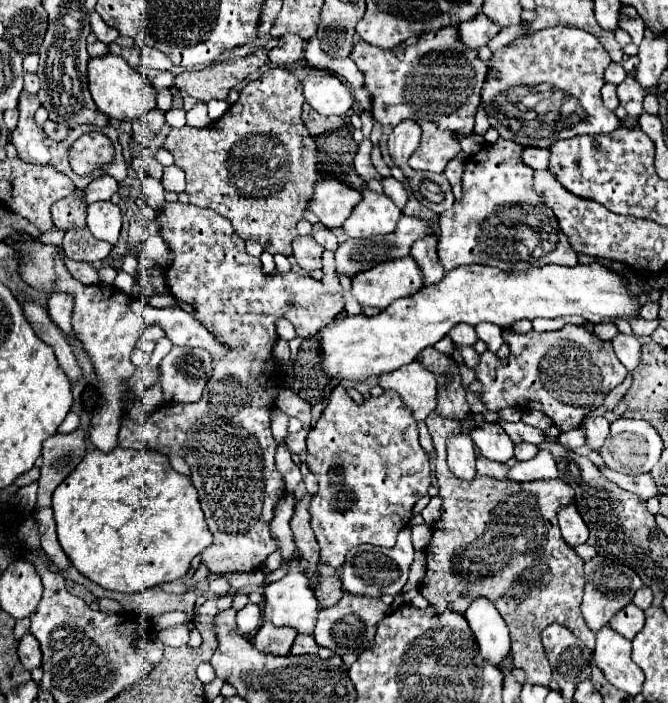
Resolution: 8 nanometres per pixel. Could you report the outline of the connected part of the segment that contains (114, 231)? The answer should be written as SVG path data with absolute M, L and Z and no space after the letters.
M98 201L88 205L88 229L96 239L116 243L122 227L122 211L110 201Z

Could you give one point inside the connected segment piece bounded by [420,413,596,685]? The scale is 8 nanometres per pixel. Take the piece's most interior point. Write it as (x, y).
(498, 539)

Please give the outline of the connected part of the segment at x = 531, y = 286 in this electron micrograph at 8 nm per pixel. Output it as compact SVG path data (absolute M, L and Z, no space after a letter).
M590 263L590 265L544 265L544 267L532 267L528 271L500 271L496 267L488 265L464 265L454 271L448 271L444 279L436 285L426 285L422 287L416 295L396 299L390 303L384 311L380 311L374 317L344 317L336 319L328 329L322 329L318 333L320 345L322 345L322 355L324 355L324 371L332 377L340 379L354 379L354 381L364 381L368 377L378 377L382 373L394 371L418 357L418 353L426 347L432 347L438 343L454 325L458 323L468 323L468 325L478 325L482 321L490 321L498 327L510 327L514 321L520 319L536 319L536 317L546 317L546 319L556 319L556 317L568 317L568 315L580 315L588 319L590 323L600 323L600 321L614 321L616 317L630 319L632 315L638 315L640 311L640 293L642 287L632 283L624 285L622 277L600 263Z

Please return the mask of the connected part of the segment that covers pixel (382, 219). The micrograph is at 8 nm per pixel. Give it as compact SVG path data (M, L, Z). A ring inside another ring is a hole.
M364 189L360 203L356 203L356 209L344 223L344 231L354 239L388 235L394 231L398 217L400 209L388 195Z

